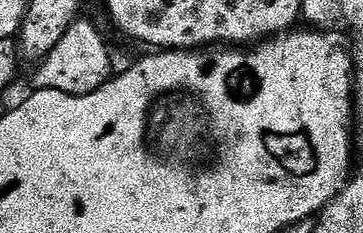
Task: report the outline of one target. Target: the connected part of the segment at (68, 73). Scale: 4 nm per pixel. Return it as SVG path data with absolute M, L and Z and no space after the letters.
M84 17L66 29L63 39L35 69L37 71L31 84L33 90L58 90L70 95L91 94L110 80L114 71L110 53L99 29Z

